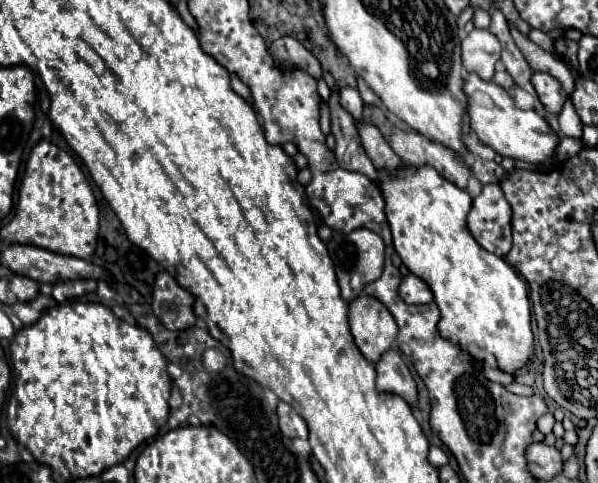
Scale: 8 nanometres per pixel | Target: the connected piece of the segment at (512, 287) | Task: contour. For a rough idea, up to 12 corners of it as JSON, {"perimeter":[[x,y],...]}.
{"perimeter":[[433,167],[379,171],[393,245],[489,367],[533,357],[527,283]]}

